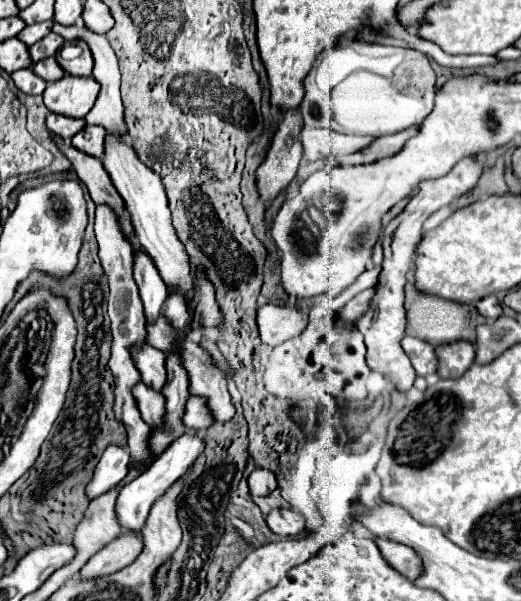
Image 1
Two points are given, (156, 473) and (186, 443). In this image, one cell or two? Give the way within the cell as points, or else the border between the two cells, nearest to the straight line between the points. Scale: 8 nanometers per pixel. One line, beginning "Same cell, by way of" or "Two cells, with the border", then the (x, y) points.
Same cell, by way of (163, 462)

